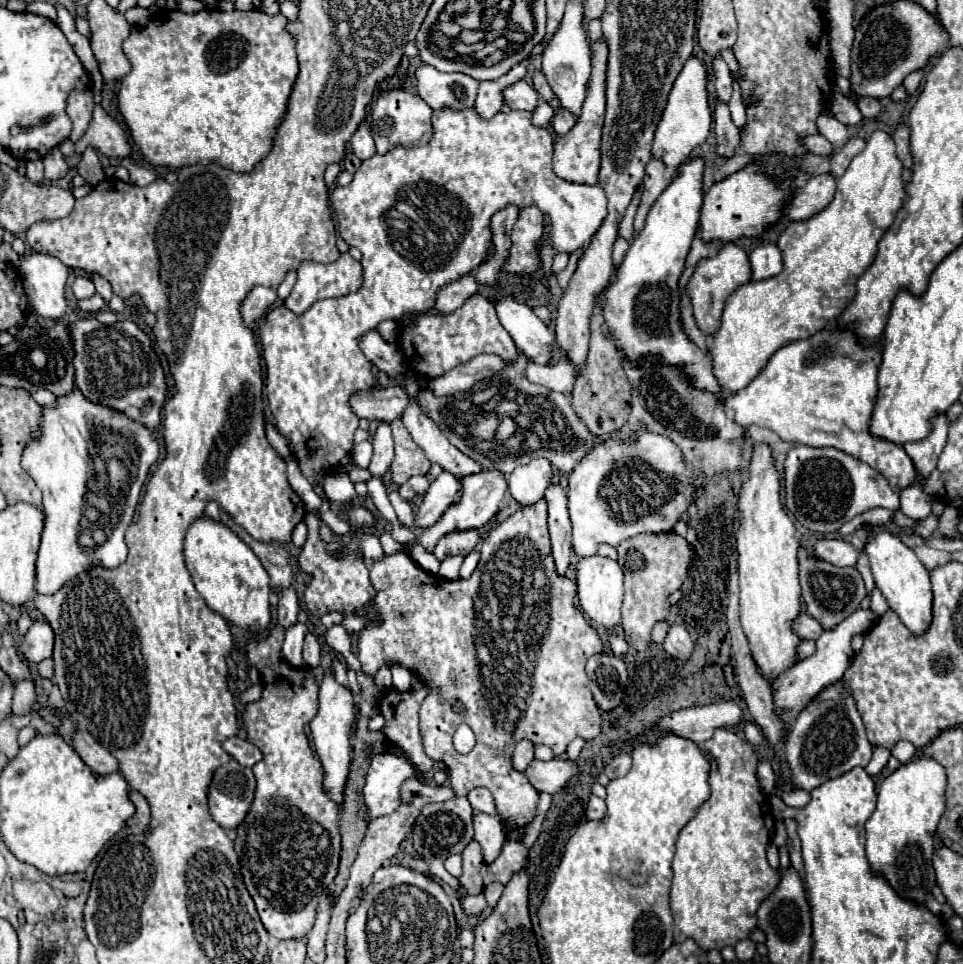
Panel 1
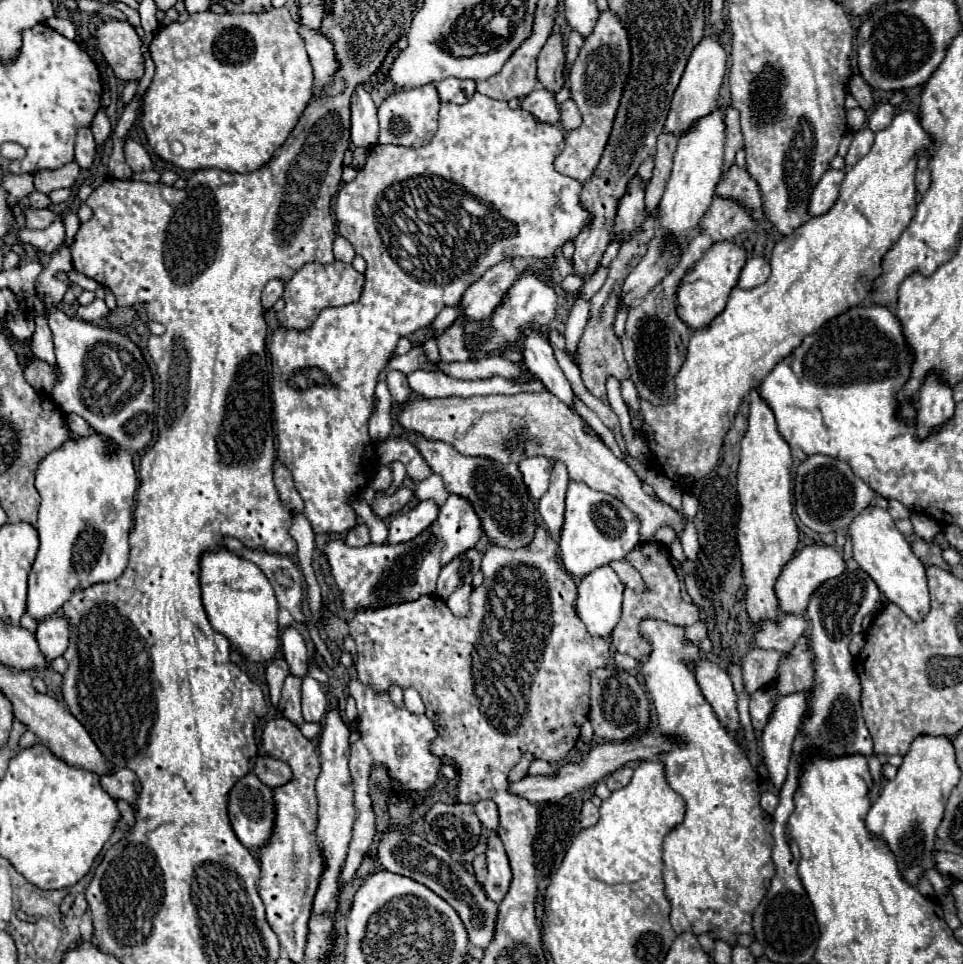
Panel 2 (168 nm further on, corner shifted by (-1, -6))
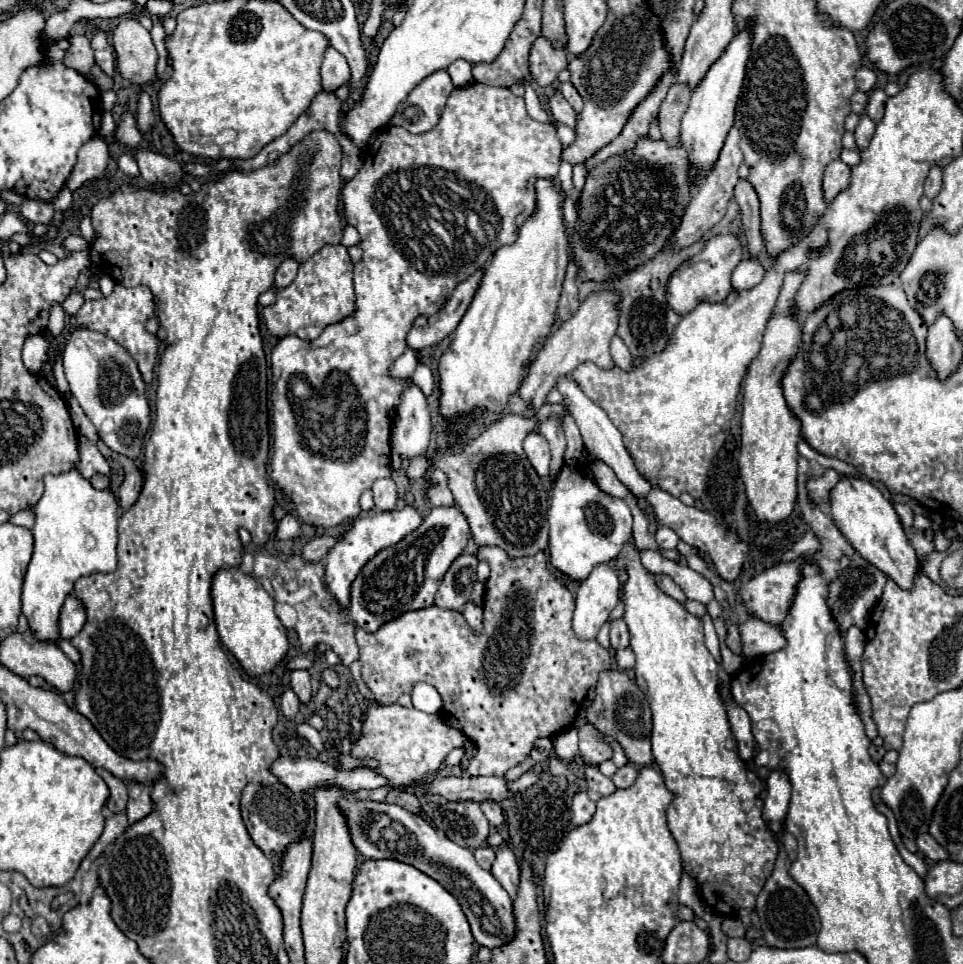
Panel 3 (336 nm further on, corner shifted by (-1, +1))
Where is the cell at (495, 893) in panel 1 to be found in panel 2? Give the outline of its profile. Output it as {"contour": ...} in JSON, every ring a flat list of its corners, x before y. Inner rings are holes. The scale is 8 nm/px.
{"contour":[[496,833,486,837,486,861,488,861,488,879,484,883,484,891,488,899,500,903,508,893,512,873,504,845,500,843,500,837]]}

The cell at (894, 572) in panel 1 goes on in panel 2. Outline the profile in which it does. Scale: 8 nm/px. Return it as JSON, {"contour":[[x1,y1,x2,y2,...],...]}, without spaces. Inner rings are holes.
{"contour":[[866,507,848,529,852,537,854,559,874,579,886,601,898,605,912,621,924,619,930,611,930,593,924,563,912,553,906,537,894,527,894,519,886,509]]}

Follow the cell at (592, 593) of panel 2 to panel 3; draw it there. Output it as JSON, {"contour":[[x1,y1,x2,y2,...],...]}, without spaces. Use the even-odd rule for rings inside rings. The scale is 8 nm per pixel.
{"contour":[[612,564,596,566,590,576,580,582,572,620,572,630,578,638,596,638,598,630,608,620,610,612,620,600,618,590,620,582]]}

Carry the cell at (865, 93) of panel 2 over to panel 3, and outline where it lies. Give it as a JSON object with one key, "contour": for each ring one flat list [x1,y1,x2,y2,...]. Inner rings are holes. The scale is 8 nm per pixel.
{"contour":[[866,66,858,68,858,72,856,72,856,82,858,82,858,88,860,88,862,92,870,92,870,90,874,88,874,84,876,84,876,74,874,74,874,70,872,70,872,68,866,68]]}

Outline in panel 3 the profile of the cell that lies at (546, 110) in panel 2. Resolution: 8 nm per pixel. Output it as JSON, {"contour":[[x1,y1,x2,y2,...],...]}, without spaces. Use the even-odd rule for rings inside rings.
{"contour":[[554,92,554,96,548,100,548,106,550,106,550,114,554,120,574,128,576,126,576,112,574,108,564,100,564,96,560,92]]}

